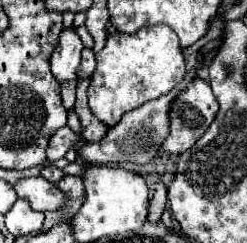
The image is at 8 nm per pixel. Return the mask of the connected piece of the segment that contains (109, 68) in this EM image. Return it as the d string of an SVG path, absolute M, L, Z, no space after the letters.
M157 25L157 31L143 27L133 35L113 33L107 37L105 47L95 55L95 59L97 69L91 77L87 97L93 115L97 115L97 119L107 127L115 127L125 113L169 93L187 73L179 39L167 25Z

